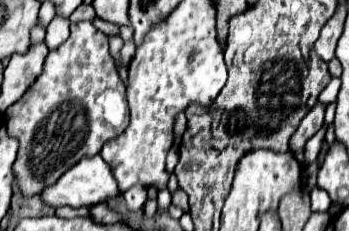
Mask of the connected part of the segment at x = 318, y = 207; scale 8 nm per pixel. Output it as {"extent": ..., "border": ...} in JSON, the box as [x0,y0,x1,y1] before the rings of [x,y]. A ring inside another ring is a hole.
{"extent":[310,188,330,212],"border":[[[314,188],[310,192],[310,200],[312,200],[312,212],[326,212],[330,208],[330,198],[320,188]]]}

